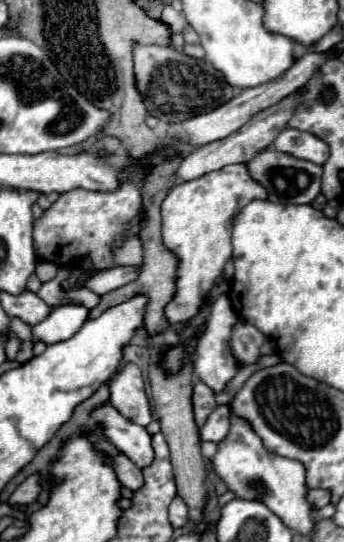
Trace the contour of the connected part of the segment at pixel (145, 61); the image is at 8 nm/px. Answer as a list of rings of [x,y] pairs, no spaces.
[[[134,45],[134,77],[136,89],[144,99],[148,113],[164,123],[184,121],[200,113],[208,113],[218,105],[224,105],[234,97],[234,89],[226,85],[222,73],[218,73],[206,59],[188,57],[174,47],[160,45]]]

